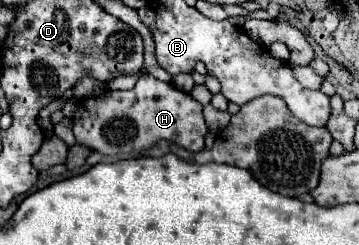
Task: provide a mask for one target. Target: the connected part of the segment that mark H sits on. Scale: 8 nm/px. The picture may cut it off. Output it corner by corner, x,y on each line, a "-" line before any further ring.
141,76
133,90
107,90
95,98
81,100
73,116
73,134
77,144
87,146
103,156
141,154
159,140
169,140
189,152
203,150
207,124
201,114
203,106
187,92
153,76

